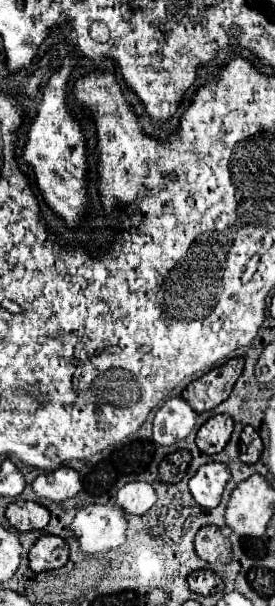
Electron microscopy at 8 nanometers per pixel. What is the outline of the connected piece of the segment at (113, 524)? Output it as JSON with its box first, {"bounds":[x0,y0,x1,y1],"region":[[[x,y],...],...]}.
{"bounds":[72,504,126,554],"region":[[[90,504],[78,510],[72,532],[86,554],[118,548],[126,538],[126,512],[118,504]]]}

